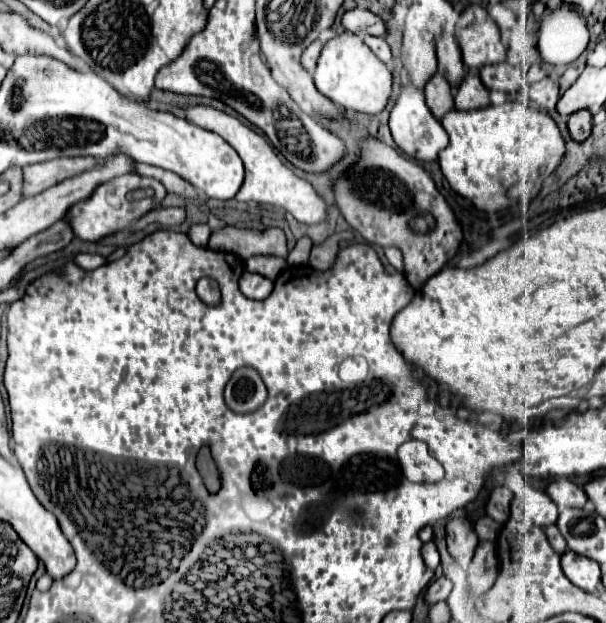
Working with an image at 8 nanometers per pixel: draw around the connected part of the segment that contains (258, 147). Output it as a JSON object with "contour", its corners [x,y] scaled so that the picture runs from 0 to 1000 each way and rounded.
{"contour":[[[315,172],[305,178],[305,191],[312,191],[315,197],[322,197],[342,210],[365,217],[394,246],[394,252],[404,265],[404,291],[401,291],[394,310],[388,313],[391,323],[398,323],[398,326],[421,323],[427,329],[460,332],[467,339],[477,339],[493,358],[503,358],[503,361],[523,361],[540,352],[540,326],[526,316],[526,310],[513,300],[510,291],[490,284],[477,268],[467,265],[467,258],[454,249],[450,236],[437,226],[434,217],[421,213],[417,207],[401,201],[394,191],[378,188],[348,172]]]}

